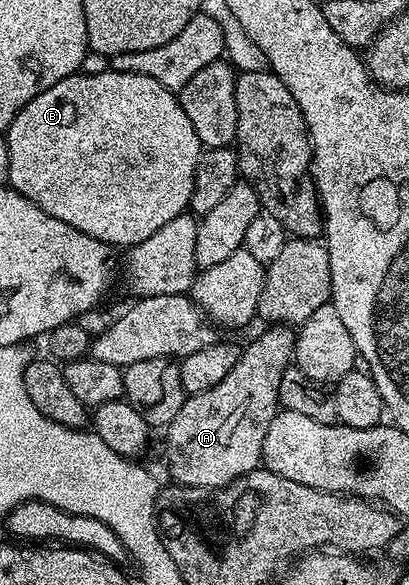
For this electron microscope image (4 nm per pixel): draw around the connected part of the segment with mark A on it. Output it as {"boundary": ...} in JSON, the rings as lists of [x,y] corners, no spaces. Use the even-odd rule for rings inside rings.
{"boundary":[[[269,326],[264,330],[266,332],[259,333],[249,345],[242,347],[239,362],[235,362],[223,382],[194,396],[186,395],[179,414],[175,414],[164,429],[165,460],[176,483],[188,488],[225,488],[240,476],[254,472],[262,463],[263,438],[267,438],[267,430],[279,411],[279,381],[294,363],[293,348],[297,344],[292,327]]]}

